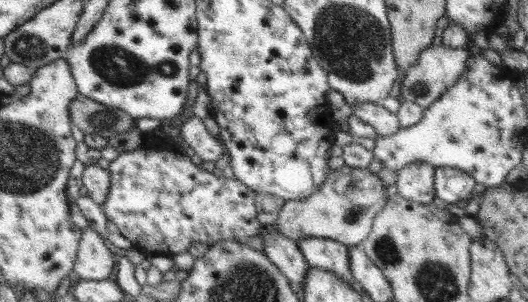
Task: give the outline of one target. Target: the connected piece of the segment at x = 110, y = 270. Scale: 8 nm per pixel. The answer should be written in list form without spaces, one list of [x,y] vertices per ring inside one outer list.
[[[87,227],[82,230],[81,241],[72,269],[80,279],[107,280],[112,278],[115,272],[113,254],[103,242],[101,236]]]

